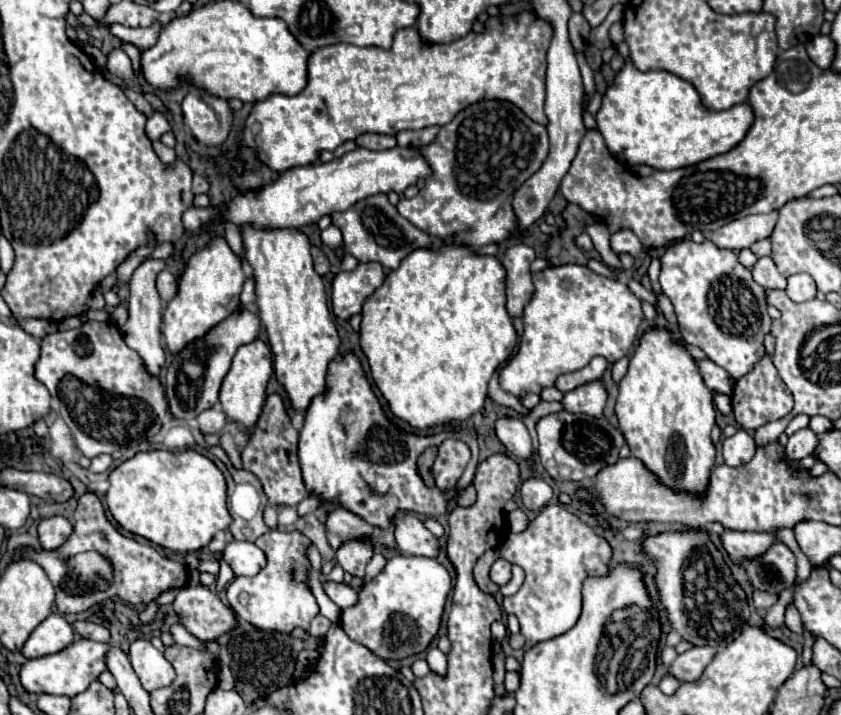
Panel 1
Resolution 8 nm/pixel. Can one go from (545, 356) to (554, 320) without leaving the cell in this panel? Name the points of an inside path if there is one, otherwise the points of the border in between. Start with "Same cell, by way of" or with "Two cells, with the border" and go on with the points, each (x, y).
Same cell, by way of (563, 346)

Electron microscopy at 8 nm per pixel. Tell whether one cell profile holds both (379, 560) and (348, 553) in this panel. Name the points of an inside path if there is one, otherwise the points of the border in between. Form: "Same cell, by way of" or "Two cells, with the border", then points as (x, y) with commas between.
Two cells, with the border (363, 579), (363, 576), (365, 576), (366, 567), (368, 566), (368, 563), (371, 561), (371, 558), (374, 556), (374, 553)

